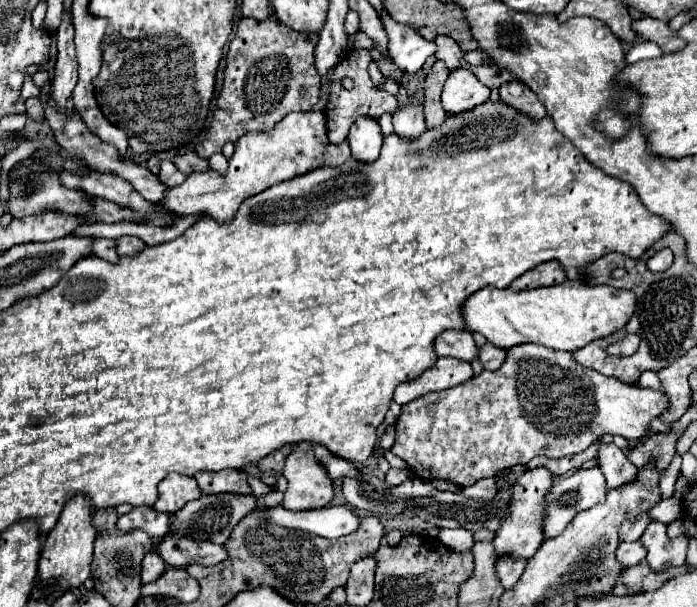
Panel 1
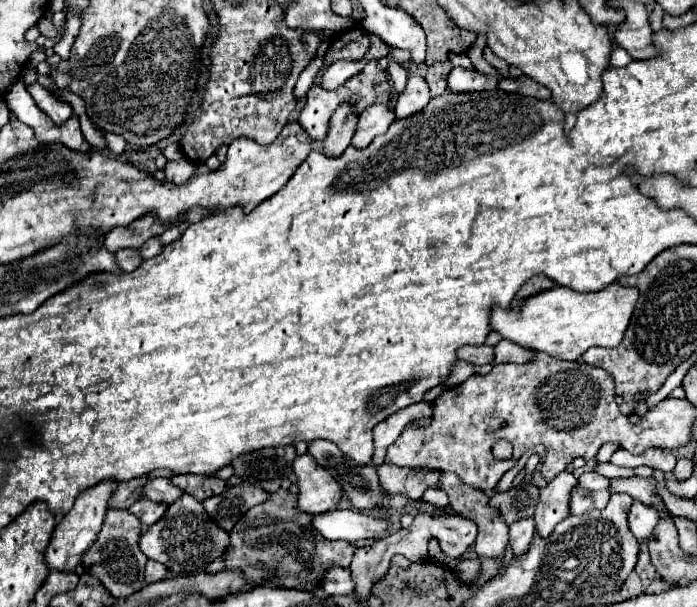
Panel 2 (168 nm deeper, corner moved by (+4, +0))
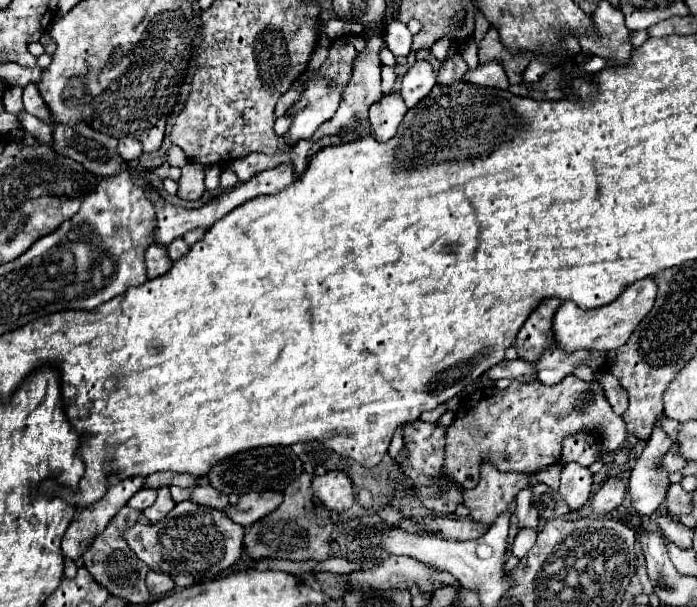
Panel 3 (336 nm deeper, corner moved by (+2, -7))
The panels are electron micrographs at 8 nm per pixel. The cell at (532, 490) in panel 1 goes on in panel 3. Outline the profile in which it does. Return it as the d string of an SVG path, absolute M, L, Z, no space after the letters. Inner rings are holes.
M566 463L560 475L560 495L570 511L582 509L592 491L592 473L576 463Z

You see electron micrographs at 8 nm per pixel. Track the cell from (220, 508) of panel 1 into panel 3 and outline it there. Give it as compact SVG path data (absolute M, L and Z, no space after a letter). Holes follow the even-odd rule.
M264 491L264 493L246 493L240 497L236 505L226 507L226 517L230 517L234 523L248 527L254 521L262 519L266 513L272 513L282 503L282 493Z

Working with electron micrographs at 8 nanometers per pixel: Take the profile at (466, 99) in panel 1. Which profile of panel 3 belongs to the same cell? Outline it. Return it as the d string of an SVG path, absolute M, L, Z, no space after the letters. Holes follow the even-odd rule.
M478 65L474 71L468 71L462 81L470 85L508 89L508 81L506 81L506 73L502 73L502 65Z

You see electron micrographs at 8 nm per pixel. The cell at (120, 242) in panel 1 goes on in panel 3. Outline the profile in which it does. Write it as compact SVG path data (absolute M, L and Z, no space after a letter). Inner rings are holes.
M174 239L174 241L166 247L166 253L168 253L168 257L170 257L172 261L176 261L176 259L180 259L182 255L186 255L188 249L190 249L190 247L184 243L184 239Z

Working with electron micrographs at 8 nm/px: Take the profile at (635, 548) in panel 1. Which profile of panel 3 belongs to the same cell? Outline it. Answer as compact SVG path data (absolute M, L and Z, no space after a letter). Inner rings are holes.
M654 429L642 455L630 471L628 493L632 497L632 509L640 517L650 517L660 505L670 485L668 473L660 469L660 461L672 447L672 439L662 431Z

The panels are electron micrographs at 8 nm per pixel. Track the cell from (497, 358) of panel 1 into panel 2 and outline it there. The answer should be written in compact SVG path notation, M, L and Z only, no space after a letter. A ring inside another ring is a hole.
M502 340L496 348L496 360L494 364L500 364L500 362L514 362L514 364L524 364L524 362L530 362L532 360L532 350L528 348L522 348L518 346L516 342L508 342L508 340Z

